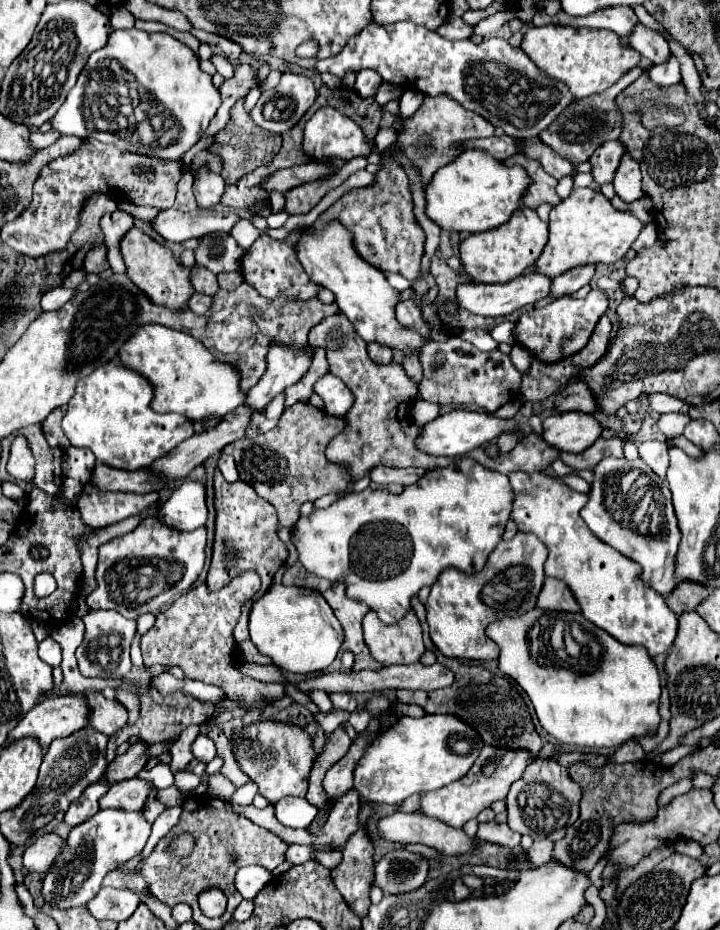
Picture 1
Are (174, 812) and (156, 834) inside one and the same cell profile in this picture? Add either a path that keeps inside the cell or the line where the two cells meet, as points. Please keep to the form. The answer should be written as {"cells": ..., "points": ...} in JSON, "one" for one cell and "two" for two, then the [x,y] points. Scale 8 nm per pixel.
{"cells":"one","points":[[165,820]]}

